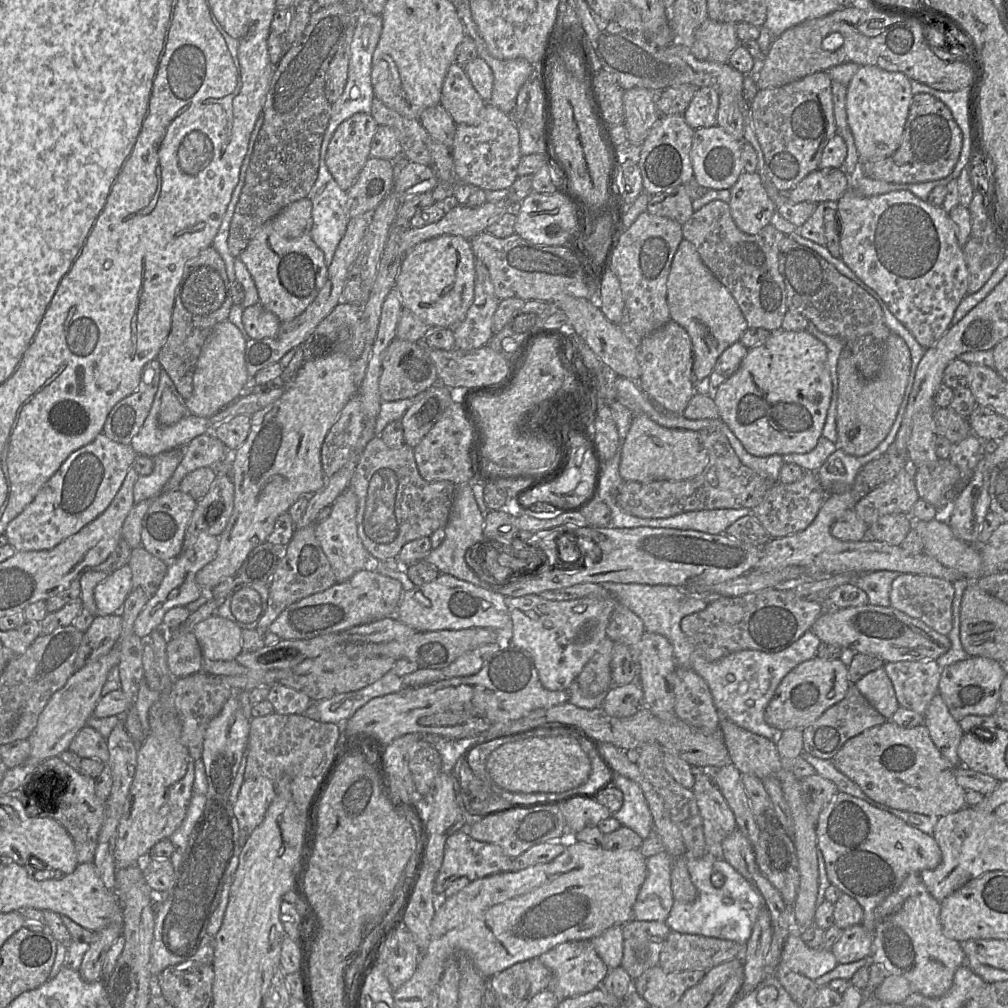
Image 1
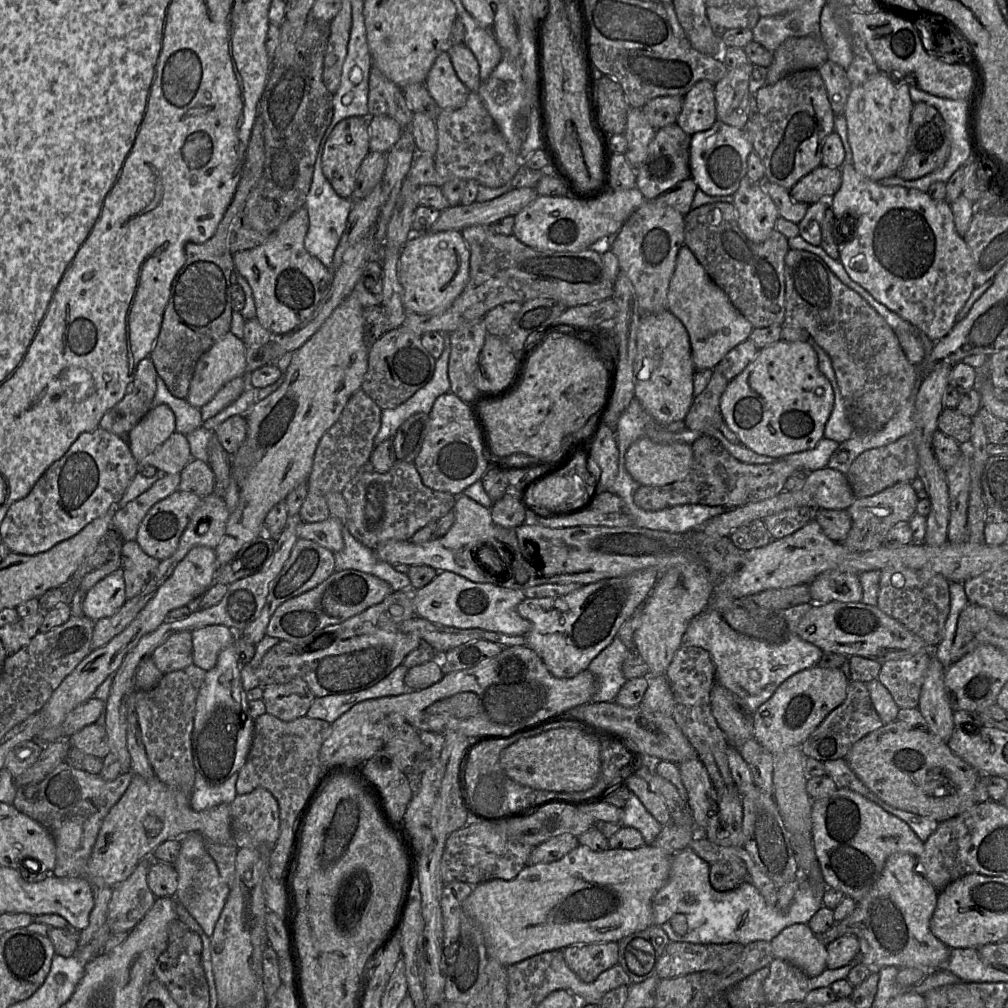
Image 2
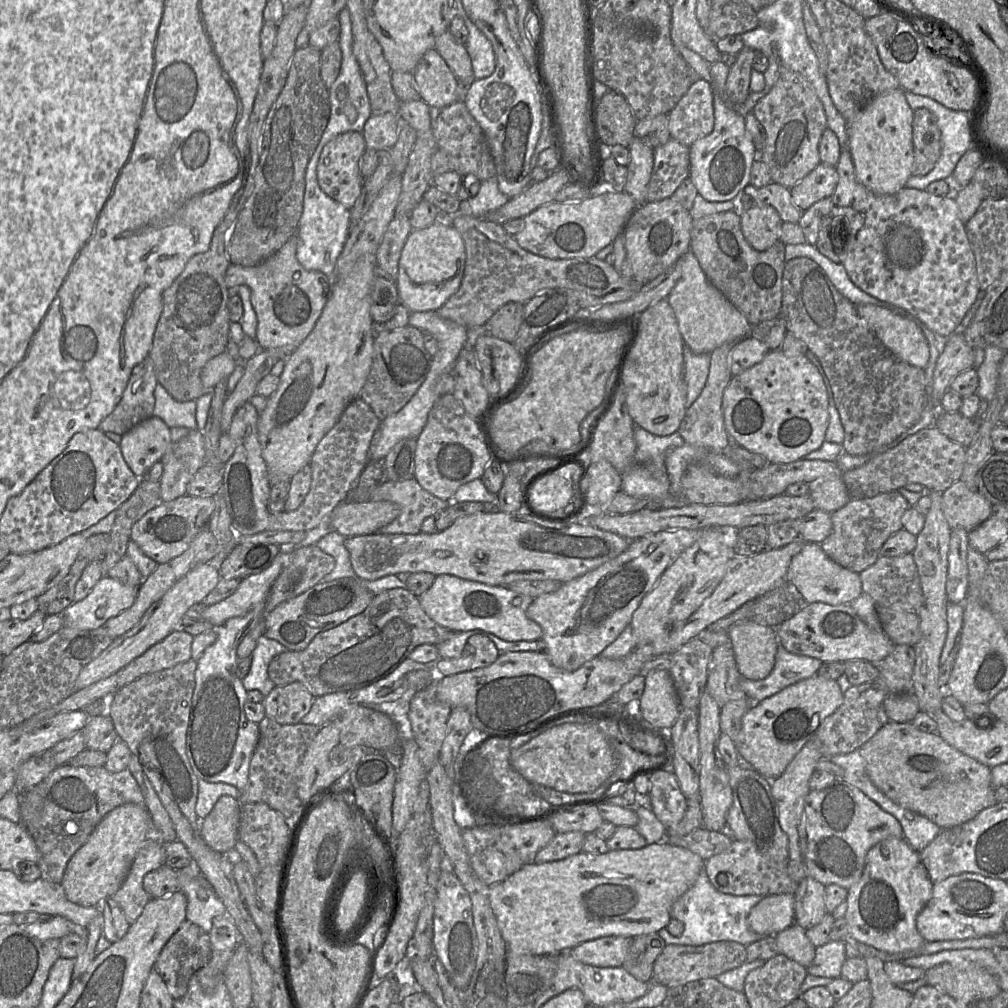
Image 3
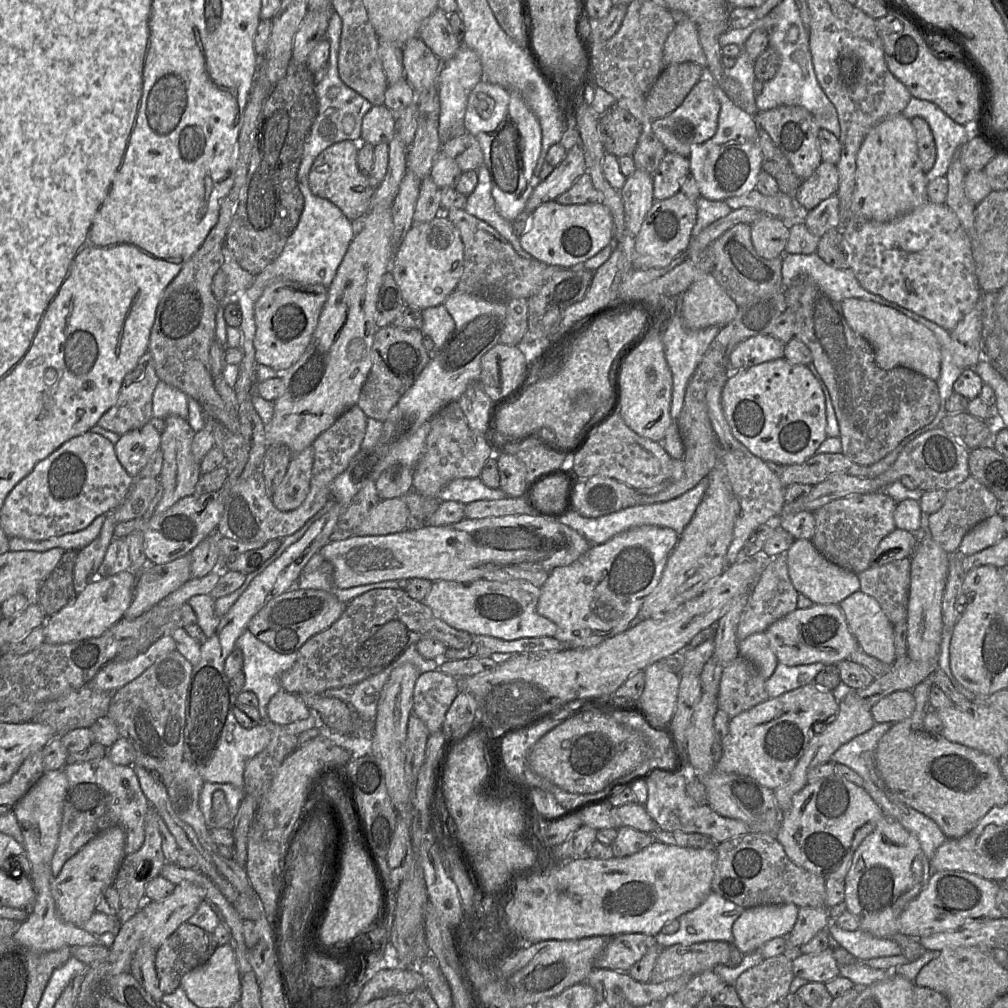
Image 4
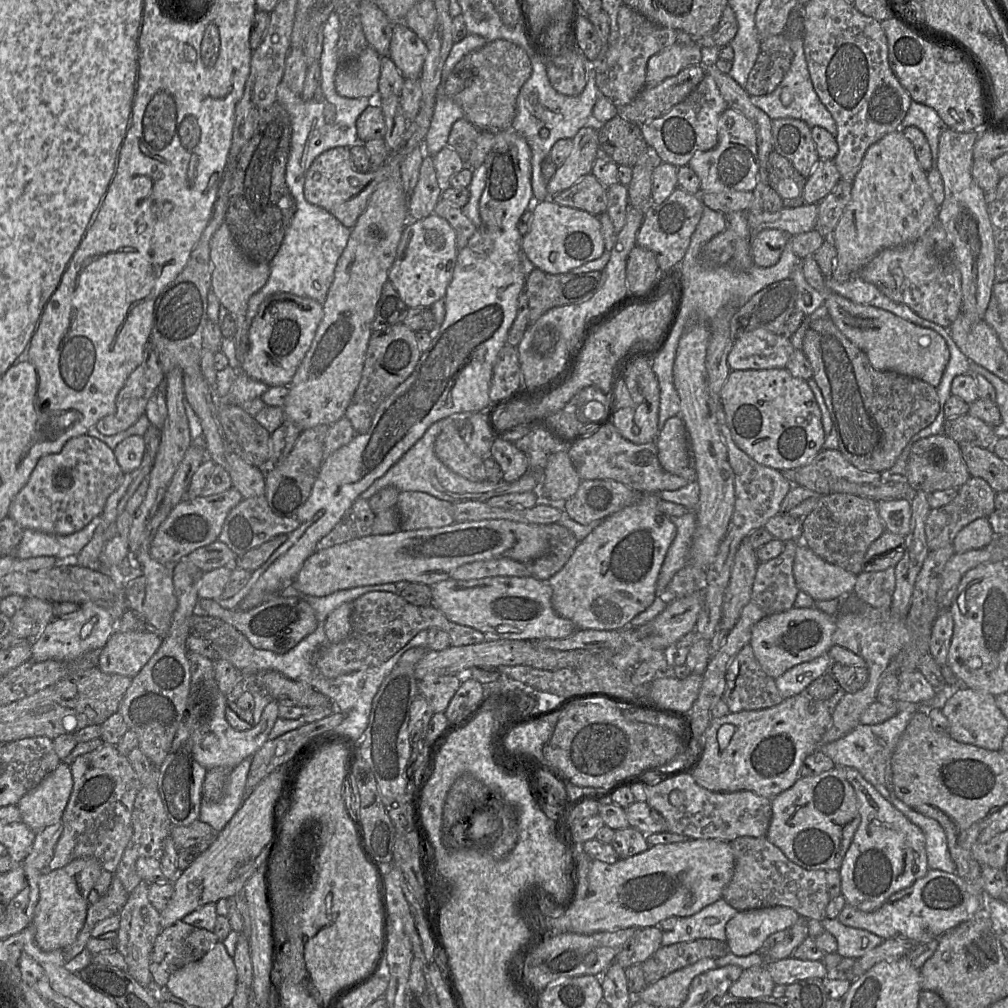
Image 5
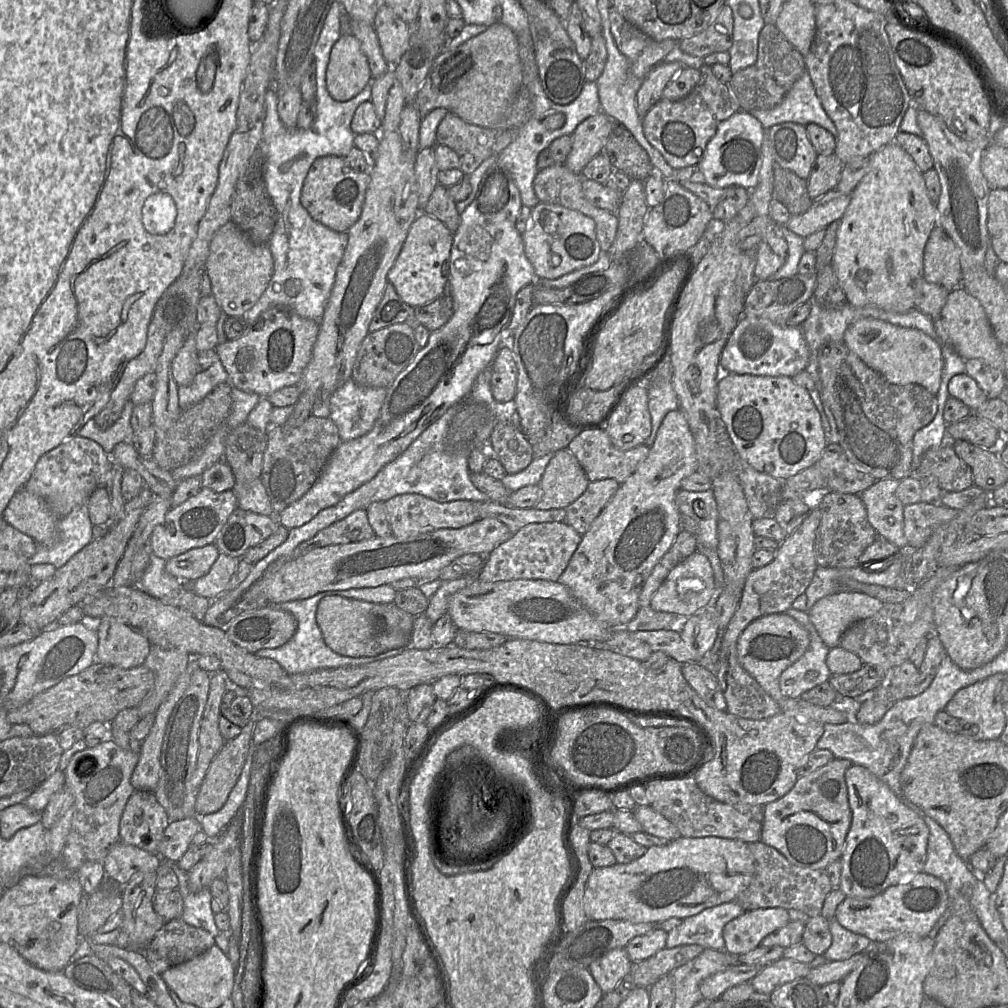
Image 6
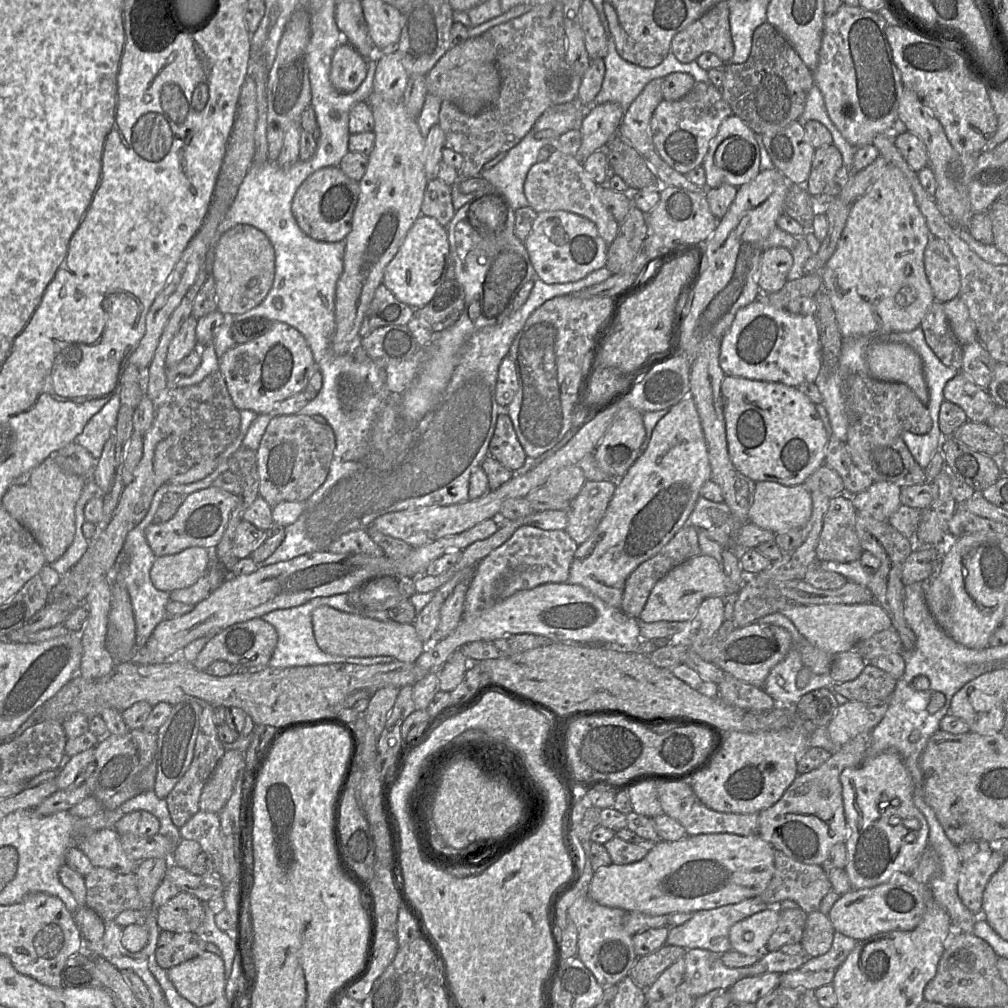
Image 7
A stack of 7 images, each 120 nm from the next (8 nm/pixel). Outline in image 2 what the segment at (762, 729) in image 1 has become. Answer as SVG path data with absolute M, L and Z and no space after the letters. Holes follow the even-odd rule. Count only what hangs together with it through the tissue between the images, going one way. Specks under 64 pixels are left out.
M713 607L695 616L684 633L687 645L708 651L715 665L715 680L732 692L751 715L766 702L786 679L817 665L823 651L798 635L780 644L772 644L733 630Z

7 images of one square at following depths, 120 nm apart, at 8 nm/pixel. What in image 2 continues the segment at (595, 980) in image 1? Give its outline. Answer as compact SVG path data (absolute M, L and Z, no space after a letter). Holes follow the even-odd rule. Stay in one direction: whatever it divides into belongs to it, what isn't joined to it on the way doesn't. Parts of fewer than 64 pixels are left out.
M617 942L571 945L562 950L567 966L583 982L592 982L607 969L618 965Z

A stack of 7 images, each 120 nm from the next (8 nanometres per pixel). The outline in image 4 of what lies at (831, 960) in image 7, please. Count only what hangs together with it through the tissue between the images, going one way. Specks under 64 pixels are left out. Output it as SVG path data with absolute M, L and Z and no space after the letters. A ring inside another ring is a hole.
M831 921L827 927L829 934L840 946L857 960L869 960L903 954L903 946L891 939L877 938L860 929L847 931Z

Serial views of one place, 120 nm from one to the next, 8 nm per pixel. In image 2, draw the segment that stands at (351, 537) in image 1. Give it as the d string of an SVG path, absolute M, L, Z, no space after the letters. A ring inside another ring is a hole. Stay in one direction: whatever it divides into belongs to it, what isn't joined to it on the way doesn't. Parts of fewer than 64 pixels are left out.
M330 516L321 522L301 522L297 525L297 536L312 540L335 553L344 547L343 527L339 519Z

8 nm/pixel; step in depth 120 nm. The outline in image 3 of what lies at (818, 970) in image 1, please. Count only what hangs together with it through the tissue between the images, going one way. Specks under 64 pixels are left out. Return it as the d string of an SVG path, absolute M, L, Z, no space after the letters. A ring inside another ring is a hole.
M794 923L775 935L778 954L798 962L807 968L815 957L816 947L810 941L806 930Z

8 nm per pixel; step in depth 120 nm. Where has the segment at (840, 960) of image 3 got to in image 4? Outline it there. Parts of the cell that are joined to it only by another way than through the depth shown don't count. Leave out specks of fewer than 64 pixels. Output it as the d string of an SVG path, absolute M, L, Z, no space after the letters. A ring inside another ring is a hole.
M830 946L819 953L791 956L795 977L813 982L827 983L839 976L839 965Z

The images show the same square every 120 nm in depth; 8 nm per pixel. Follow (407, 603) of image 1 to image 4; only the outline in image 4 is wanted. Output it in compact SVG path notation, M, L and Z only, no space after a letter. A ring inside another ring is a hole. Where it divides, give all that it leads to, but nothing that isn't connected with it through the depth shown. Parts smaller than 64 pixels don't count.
M478 579L471 583L437 580L423 601L449 626L471 635L492 636L511 641L520 638L554 637L557 626L537 613L541 588L516 579L506 582Z

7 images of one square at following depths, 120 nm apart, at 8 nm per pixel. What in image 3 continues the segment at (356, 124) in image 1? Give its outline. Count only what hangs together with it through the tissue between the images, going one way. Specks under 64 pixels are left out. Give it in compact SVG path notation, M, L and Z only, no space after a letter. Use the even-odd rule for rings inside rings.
M348 131L337 135L323 148L317 164L317 181L321 190L333 200L351 209L361 193L363 178L360 173L359 161L366 150L362 132Z

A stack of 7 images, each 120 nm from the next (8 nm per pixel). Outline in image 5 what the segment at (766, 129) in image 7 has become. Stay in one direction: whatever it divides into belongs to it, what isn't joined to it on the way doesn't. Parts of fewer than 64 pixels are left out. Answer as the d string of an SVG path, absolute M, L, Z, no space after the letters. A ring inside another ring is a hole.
M783 33L761 41L759 55L744 89L750 96L771 93L782 81L793 59L789 37Z

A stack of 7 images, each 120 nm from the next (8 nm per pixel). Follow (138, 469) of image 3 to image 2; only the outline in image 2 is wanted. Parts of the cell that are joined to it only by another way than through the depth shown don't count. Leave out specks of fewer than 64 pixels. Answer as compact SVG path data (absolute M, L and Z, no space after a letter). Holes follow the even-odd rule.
M161 404L150 411L127 434L126 440L135 460L141 461L175 432L175 415Z

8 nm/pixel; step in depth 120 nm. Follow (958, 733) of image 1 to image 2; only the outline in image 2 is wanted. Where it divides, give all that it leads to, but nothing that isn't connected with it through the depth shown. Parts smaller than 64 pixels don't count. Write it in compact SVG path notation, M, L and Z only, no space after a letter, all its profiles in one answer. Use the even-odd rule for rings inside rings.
M931 654L925 672L917 708L928 725L928 731L944 742L950 739L955 724L953 710L944 686L944 665Z

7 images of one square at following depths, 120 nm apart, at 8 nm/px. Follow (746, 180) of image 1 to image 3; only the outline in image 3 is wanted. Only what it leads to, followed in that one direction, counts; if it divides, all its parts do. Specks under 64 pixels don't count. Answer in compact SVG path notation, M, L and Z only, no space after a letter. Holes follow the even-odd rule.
M742 194L735 198L738 198L738 212L744 237L755 250L766 251L780 239L784 222L779 213L772 206L742 199Z

